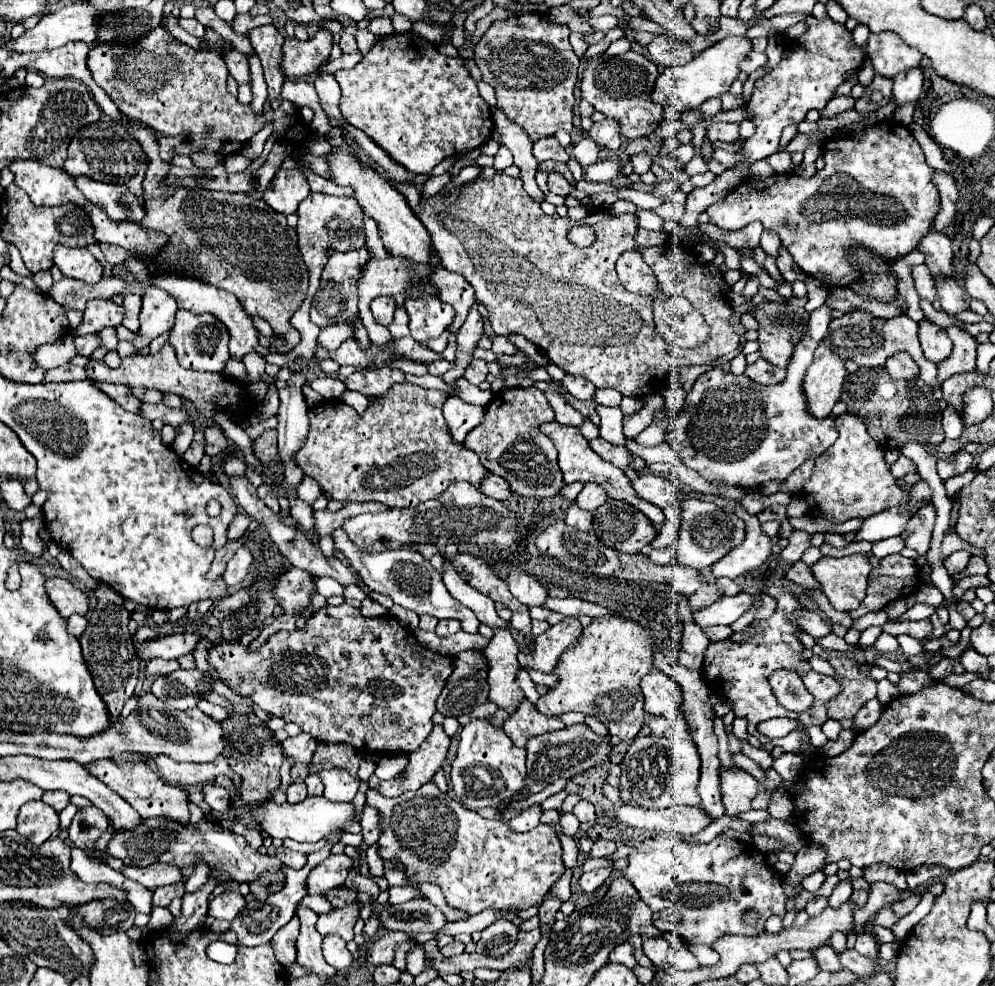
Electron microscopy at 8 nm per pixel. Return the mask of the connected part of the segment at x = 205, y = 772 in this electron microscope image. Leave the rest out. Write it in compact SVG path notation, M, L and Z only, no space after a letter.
M158 756L156 766L158 766L160 776L166 782L180 784L182 788L200 786L200 782L212 782L212 780L216 780L218 774L232 778L232 782L236 786L240 786L240 778L238 778L238 774L234 774L230 770L226 758L216 758L214 762L208 762L208 764L196 764L196 762L174 762L166 756Z

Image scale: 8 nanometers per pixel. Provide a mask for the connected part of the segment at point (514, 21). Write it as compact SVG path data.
M520 14L510 16L502 22L494 22L482 40L476 44L476 66L482 72L482 80L488 82L496 90L496 106L512 120L514 124L522 126L528 138L540 140L552 136L556 130L572 132L572 108L574 108L574 86L578 74L578 56L572 50L568 40L568 26L550 22L542 14Z

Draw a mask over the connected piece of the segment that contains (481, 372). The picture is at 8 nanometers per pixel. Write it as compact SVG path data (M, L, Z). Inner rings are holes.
M478 358L472 360L470 366L468 366L466 372L464 372L464 378L466 378L470 384L474 384L474 386L478 386L480 382L484 382L486 376L488 376L486 362L484 362L484 360L478 360Z

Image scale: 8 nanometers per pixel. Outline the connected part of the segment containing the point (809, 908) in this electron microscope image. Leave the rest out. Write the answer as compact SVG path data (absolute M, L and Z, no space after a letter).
M814 896L808 904L806 904L806 914L808 916L814 916L814 914L820 914L824 908L828 906L828 898L826 896Z

